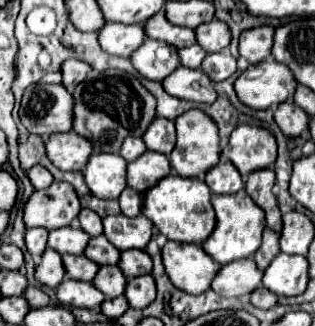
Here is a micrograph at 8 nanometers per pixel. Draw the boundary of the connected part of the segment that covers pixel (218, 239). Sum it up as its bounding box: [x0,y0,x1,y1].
[202,189,266,265]

